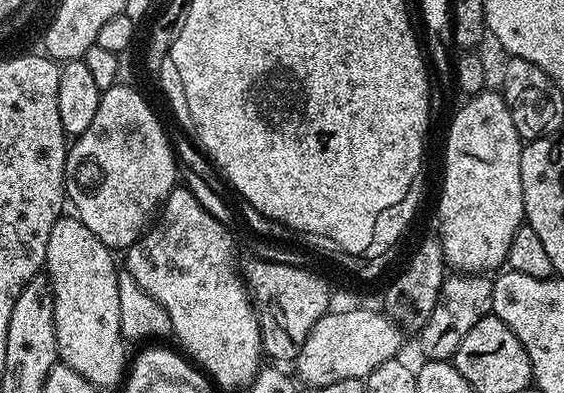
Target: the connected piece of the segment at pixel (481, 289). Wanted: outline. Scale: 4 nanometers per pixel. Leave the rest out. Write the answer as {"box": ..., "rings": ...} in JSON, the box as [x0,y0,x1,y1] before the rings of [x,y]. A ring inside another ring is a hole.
{"box":[418,275,493,361],"rings":[[[451,275],[444,280],[437,303],[433,307],[433,315],[429,315],[427,325],[418,334],[419,345],[423,348],[423,357],[429,361],[451,361],[454,358],[457,347],[461,347],[461,339],[469,335],[472,329],[482,317],[491,313],[491,300],[493,299],[493,281],[487,275]]]}

